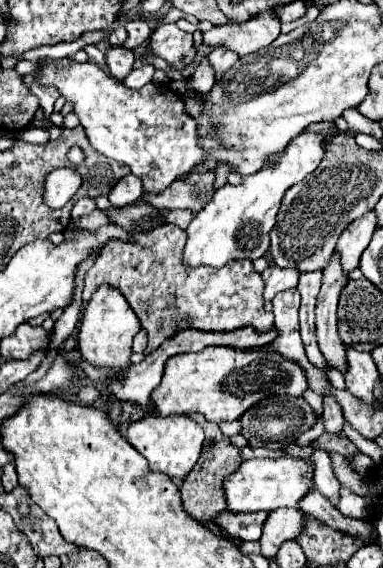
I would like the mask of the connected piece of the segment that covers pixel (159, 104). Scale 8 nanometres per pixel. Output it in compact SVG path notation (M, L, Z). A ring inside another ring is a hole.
M68 58L59 62L69 64L57 67L58 62L49 59L41 69L39 83L55 85L61 95L75 105L75 113L85 127L91 147L101 155L127 165L131 173L143 181L145 191L165 191L175 179L189 173L197 159L201 159L201 151L197 151L195 143L195 121L185 113L182 96L153 83L147 83L139 91L131 91L93 63L77 63Z

